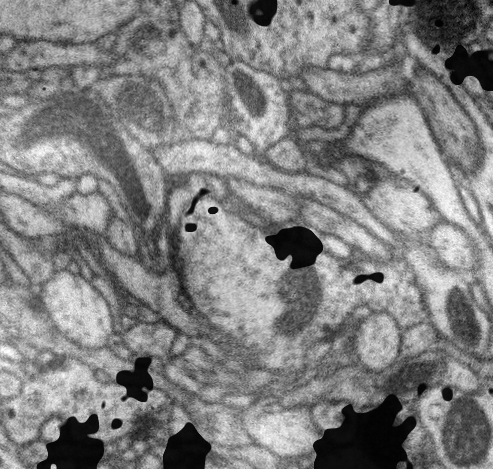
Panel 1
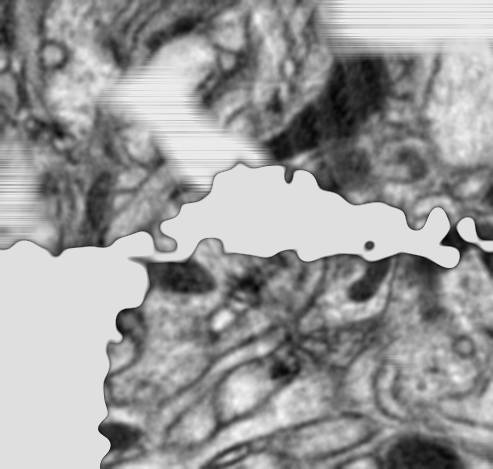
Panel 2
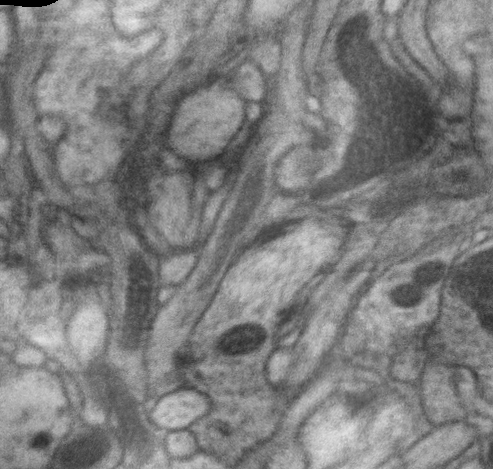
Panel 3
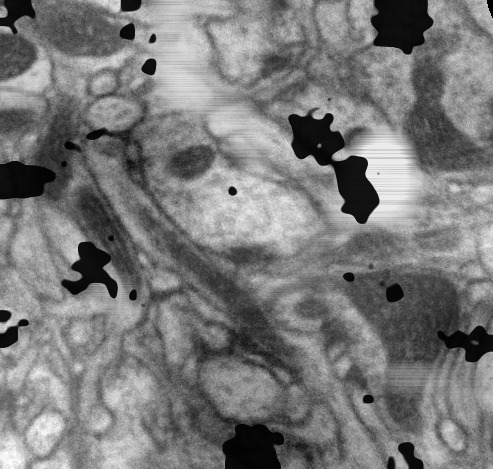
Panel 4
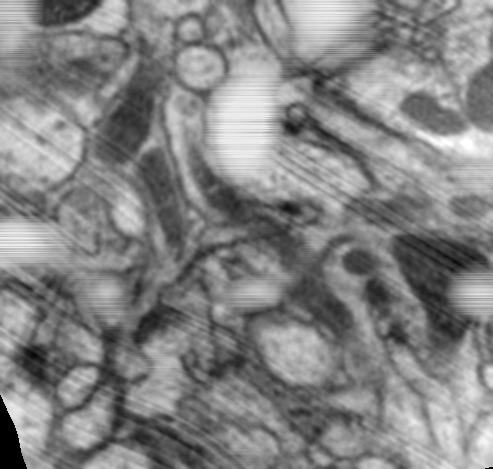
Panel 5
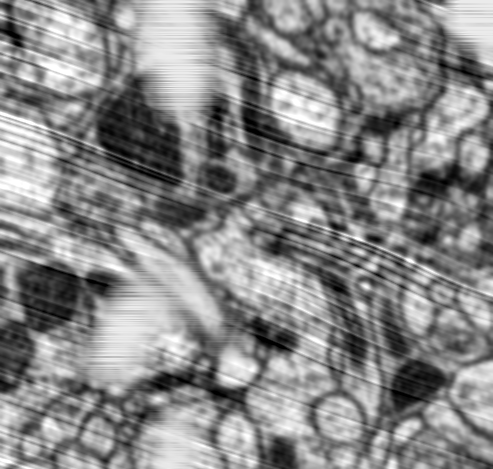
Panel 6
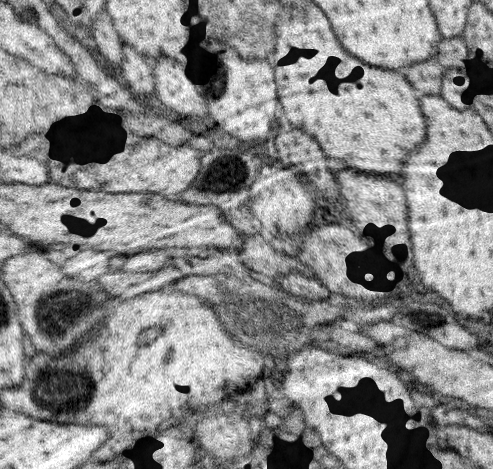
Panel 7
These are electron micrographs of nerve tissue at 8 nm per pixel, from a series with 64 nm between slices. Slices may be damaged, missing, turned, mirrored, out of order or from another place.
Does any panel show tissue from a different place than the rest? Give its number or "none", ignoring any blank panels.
7

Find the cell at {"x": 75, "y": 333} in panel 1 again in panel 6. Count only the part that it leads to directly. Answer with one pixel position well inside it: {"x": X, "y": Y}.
{"x": 308, "y": 115}

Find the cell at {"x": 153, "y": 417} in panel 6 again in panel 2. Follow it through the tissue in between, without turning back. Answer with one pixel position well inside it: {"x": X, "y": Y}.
{"x": 244, "y": 391}

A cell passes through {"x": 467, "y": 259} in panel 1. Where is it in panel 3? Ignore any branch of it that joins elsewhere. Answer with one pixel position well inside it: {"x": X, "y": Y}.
{"x": 285, "y": 468}

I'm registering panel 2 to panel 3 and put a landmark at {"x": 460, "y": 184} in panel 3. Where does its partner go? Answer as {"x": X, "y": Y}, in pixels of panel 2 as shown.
{"x": 396, "y": 166}

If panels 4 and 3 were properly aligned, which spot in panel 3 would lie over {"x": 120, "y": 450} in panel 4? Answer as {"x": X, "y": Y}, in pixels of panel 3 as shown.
{"x": 55, "y": 100}

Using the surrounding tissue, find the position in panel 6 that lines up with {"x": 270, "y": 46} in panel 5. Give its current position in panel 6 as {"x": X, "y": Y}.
{"x": 252, "y": 428}

